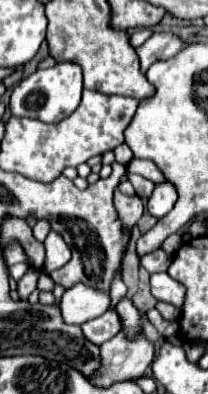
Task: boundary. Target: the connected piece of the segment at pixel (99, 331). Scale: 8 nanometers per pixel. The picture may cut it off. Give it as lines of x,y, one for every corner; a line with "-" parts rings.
110,309
104,315
82,323
80,329
82,329
82,333
84,333
84,337
88,341
92,341
94,345
100,347
102,343
106,343
108,339
112,339
120,331
120,317
118,317
116,311

